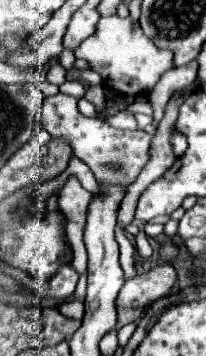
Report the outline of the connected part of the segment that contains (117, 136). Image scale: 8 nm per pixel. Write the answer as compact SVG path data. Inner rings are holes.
M57 94L45 98L43 110L39 112L39 120L43 128L53 136L53 138L63 138L71 144L73 156L83 160L95 174L95 178L103 184L131 184L135 182L139 170L147 164L149 160L149 144L151 144L151 134L143 130L115 130L101 122L99 118L87 118L79 112L77 108L77 98L67 96L67 94ZM107 164L117 164L119 170L109 170Z

